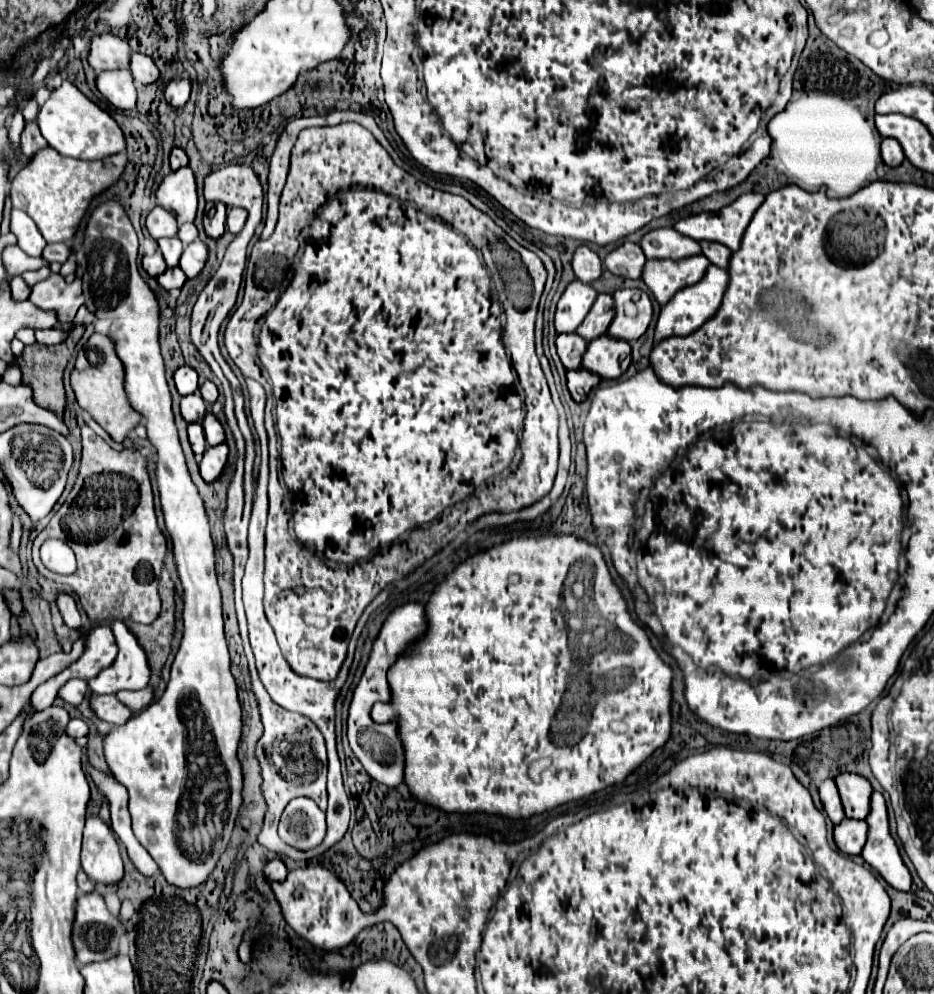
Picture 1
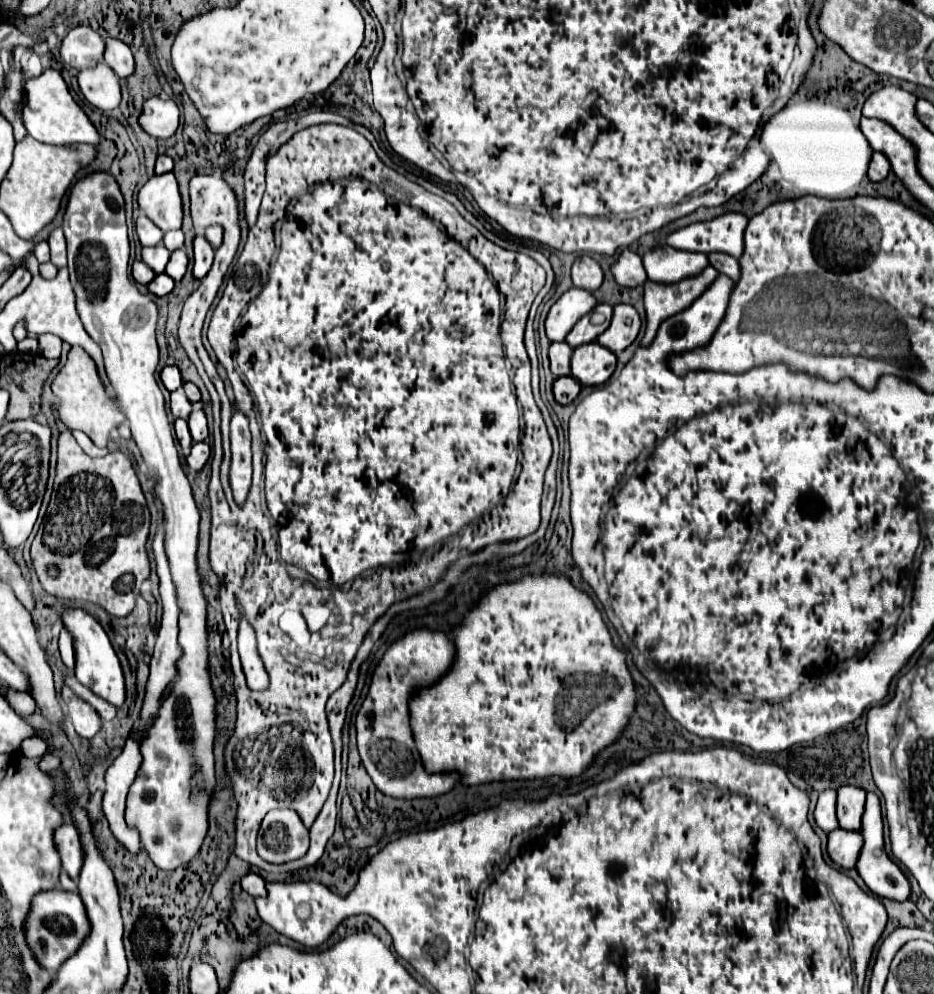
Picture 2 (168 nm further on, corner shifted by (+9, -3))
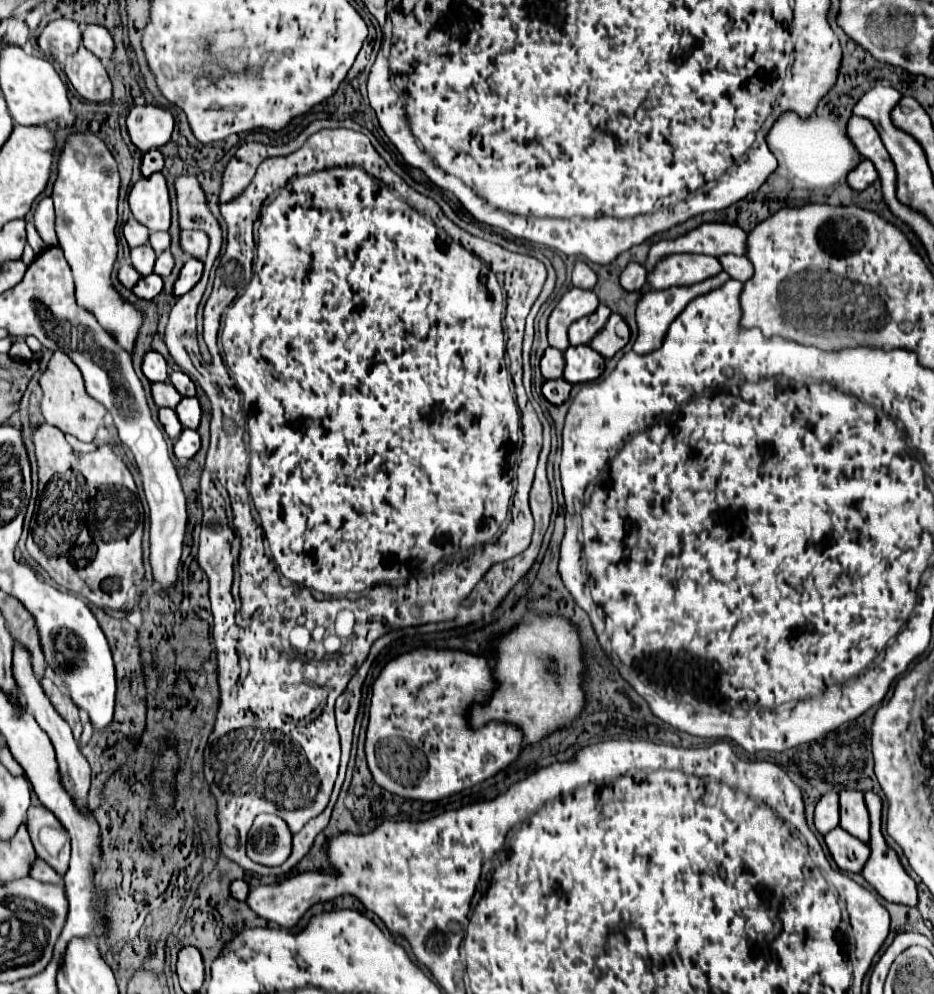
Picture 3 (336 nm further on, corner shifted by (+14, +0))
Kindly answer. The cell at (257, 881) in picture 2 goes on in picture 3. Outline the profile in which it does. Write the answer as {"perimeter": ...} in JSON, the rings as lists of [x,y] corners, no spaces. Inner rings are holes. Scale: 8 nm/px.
{"perimeter":[[[234,880],[234,882],[230,884],[230,894],[232,894],[232,898],[236,898],[236,900],[244,900],[244,898],[248,896],[248,884],[246,884],[244,880]]]}

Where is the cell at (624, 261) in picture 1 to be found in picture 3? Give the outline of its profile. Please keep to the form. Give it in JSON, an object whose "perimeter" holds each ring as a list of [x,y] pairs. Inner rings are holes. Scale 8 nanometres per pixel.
{"perimeter":[[[632,262],[632,264],[628,264],[626,266],[626,270],[622,272],[622,276],[620,276],[620,284],[628,290],[628,292],[634,292],[634,290],[640,290],[642,286],[644,286],[644,282],[646,282],[646,268],[642,266],[642,264],[636,264],[636,262]]]}

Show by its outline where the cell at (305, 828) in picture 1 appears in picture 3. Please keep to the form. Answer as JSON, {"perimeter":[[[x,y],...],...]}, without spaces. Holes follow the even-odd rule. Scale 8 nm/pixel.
{"perimeter":[[[260,814],[246,840],[246,854],[262,866],[278,866],[286,862],[292,848],[292,834],[288,826],[274,814]]]}

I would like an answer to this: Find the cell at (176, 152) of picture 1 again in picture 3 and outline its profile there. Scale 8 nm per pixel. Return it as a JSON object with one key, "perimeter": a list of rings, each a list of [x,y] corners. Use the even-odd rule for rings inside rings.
{"perimeter":[[[148,150],[144,156],[142,156],[142,166],[140,166],[140,172],[144,178],[152,176],[154,172],[160,172],[164,166],[164,156],[160,154],[160,150]]]}

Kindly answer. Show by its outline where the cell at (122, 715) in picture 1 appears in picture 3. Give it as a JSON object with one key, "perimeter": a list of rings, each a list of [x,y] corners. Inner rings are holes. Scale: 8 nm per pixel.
{"perimeter":[[[42,678],[40,684],[42,684],[48,700],[52,702],[54,710],[70,724],[70,728],[74,732],[74,738],[78,740],[80,734],[82,734],[82,722],[80,722],[80,714],[78,714],[78,708],[74,706],[74,702],[64,692],[60,692],[60,688],[50,678]]]}

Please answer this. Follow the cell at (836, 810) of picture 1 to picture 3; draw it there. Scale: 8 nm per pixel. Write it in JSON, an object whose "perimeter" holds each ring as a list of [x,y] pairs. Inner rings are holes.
{"perimeter":[[[828,792],[818,800],[814,824],[820,834],[828,834],[838,826],[838,792]]]}

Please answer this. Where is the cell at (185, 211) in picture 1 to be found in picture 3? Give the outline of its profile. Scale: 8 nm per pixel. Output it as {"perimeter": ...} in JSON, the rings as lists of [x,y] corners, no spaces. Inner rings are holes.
{"perimeter":[[[160,172],[150,178],[140,178],[130,190],[130,212],[148,230],[170,228],[170,198],[166,180]]]}

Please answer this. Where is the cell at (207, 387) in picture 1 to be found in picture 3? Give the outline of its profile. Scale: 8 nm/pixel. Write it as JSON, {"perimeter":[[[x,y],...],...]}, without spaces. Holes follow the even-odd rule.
{"perimeter":[[[176,370],[176,372],[170,374],[170,382],[174,384],[174,388],[176,388],[182,396],[194,396],[194,394],[196,394],[194,382],[192,382],[184,372],[180,372],[180,370]]]}

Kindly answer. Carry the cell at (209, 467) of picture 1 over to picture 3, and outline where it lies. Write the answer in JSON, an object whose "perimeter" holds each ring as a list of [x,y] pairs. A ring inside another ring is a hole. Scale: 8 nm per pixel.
{"perimeter":[[[184,428],[178,440],[174,442],[174,454],[178,460],[188,460],[200,450],[200,436],[196,430]]]}

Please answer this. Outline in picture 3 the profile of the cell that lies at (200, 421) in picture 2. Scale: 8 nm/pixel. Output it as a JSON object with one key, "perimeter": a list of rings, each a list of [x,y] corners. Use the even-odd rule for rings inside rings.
{"perimeter":[[[196,396],[182,398],[182,400],[178,402],[178,406],[174,408],[174,412],[178,414],[182,426],[186,426],[186,428],[194,428],[194,430],[198,428],[202,410],[200,410],[200,404],[198,404],[198,398],[196,398]]]}

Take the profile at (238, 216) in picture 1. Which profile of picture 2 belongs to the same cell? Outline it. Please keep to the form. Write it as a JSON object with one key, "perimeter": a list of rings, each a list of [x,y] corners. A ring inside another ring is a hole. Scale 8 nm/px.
{"perimeter":[[[211,225],[211,227],[207,227],[207,229],[205,229],[205,237],[207,237],[207,241],[213,245],[213,249],[217,249],[217,247],[221,245],[221,241],[223,241],[223,227],[221,227],[221,225]]]}

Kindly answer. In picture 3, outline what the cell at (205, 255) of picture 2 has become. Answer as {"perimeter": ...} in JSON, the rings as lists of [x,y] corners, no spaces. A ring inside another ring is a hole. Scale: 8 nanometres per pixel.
{"perimeter":[[[188,258],[188,262],[184,264],[184,268],[182,268],[182,272],[174,284],[172,294],[176,298],[184,296],[186,292],[190,292],[198,284],[200,276],[202,276],[202,262],[194,262],[194,258]]]}

